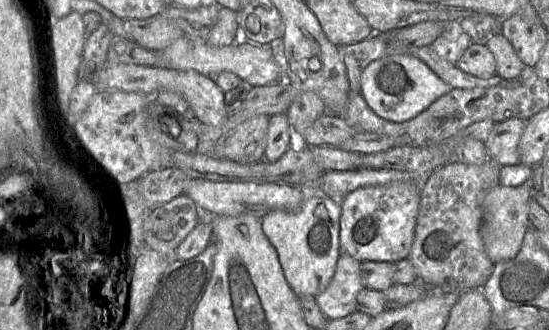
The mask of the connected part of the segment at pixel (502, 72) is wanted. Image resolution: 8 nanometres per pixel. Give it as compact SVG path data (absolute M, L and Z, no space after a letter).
M492 35L485 45L495 57L497 73L500 77L506 80L519 78L526 65L517 56L512 44L504 35Z

